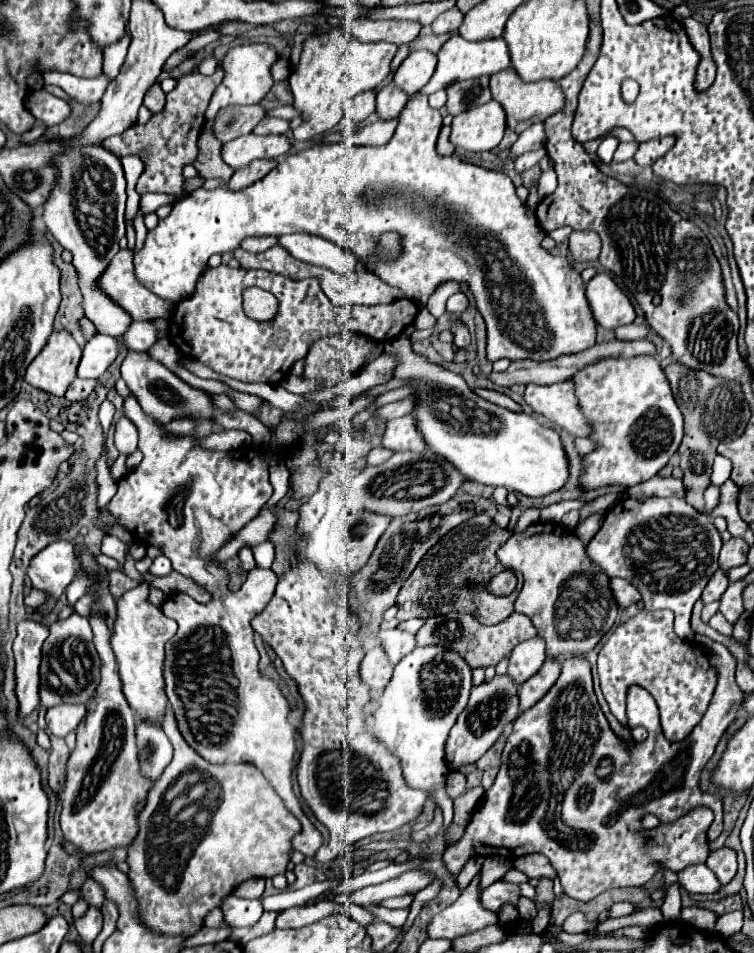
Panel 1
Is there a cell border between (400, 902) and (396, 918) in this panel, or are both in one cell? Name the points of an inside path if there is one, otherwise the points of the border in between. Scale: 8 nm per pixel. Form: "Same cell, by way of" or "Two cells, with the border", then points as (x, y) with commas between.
Two cells, with the border (379, 905), (381, 907), (389, 908), (391, 910), (409, 908)

